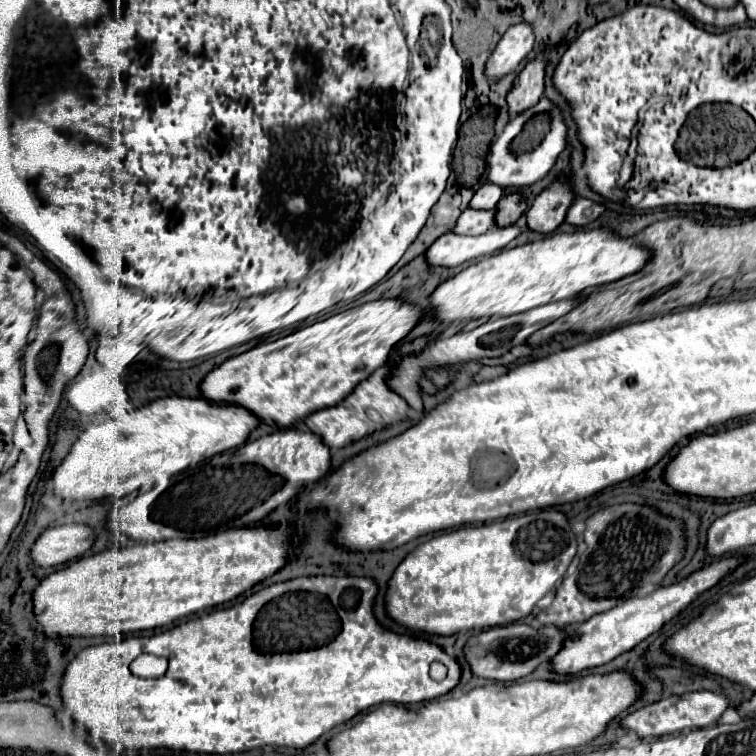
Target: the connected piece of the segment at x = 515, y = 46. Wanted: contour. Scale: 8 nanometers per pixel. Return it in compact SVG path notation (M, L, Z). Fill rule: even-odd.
M519 22L519 24L511 26L499 40L493 54L489 56L485 74L489 78L507 76L533 50L533 46L535 46L535 32L533 32L531 24Z

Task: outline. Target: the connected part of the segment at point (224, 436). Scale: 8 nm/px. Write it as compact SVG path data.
M165 396L149 402L147 406L137 408L125 420L107 420L97 426L87 426L77 442L73 444L71 452L65 458L65 466L61 464L53 474L53 490L57 496L67 500L97 500L105 496L123 498L131 492L143 490L155 484L161 476L173 476L183 470L196 468L199 462L227 452L231 448L239 448L247 442L249 434L261 422L253 412L243 406L207 400L207 398L187 398L187 396Z

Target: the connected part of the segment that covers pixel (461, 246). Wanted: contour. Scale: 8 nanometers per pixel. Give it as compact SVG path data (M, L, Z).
M517 224L511 226L495 226L493 230L481 236L459 236L459 234L445 234L441 236L429 250L427 262L437 266L459 266L467 260L475 260L481 256L489 256L491 252L503 250L511 240L515 240L523 230Z

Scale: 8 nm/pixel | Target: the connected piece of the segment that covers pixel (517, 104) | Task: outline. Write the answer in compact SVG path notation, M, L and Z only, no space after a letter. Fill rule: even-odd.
M537 54L519 72L519 76L513 82L511 92L507 94L511 114L519 114L519 112L523 112L539 102L539 98L543 96L543 90L545 90L543 68L547 68L547 60L539 60L539 54Z

